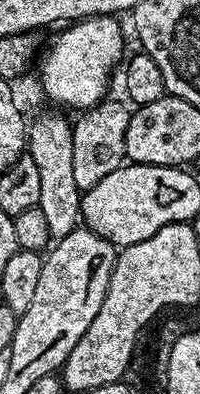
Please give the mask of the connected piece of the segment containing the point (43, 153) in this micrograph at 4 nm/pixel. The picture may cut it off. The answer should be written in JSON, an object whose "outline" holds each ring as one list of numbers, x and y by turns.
{"outline":[[44,113,36,122,29,124,26,129,26,153,34,159,38,167,41,180,41,196,39,209,46,218,46,224,50,226,50,235,53,239,59,239,70,235,81,224,80,199,82,190,78,183,74,183,74,139,72,138,71,120,67,121,60,113]]}

